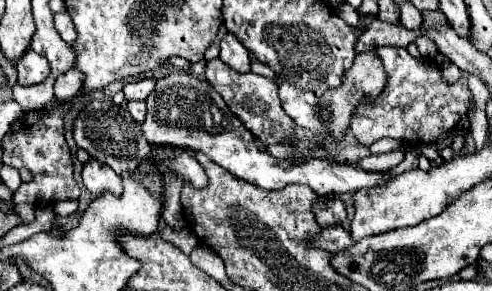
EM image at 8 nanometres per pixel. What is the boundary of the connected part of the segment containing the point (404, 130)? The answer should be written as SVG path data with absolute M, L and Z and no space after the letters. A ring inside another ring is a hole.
M376 48L382 66L386 68L386 88L374 104L362 104L350 120L350 128L356 140L364 146L374 144L380 138L398 138L410 146L436 142L438 136L454 130L470 106L470 90L466 78L460 78L456 84L446 84L440 78L440 68L432 60L416 60L406 48Z

